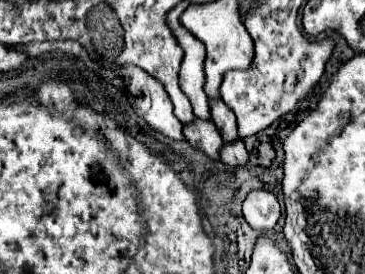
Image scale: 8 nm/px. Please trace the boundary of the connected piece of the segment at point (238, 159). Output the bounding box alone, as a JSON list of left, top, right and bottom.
[219,139,249,167]

